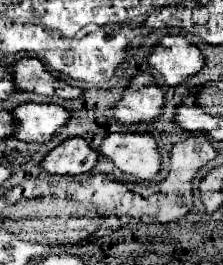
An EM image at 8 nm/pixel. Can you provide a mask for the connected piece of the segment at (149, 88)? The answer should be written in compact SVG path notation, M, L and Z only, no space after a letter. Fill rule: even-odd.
M142 72L132 80L130 88L126 88L124 98L116 108L112 108L112 112L114 118L124 124L152 122L162 116L164 104L164 90L154 82L154 76L150 72Z

